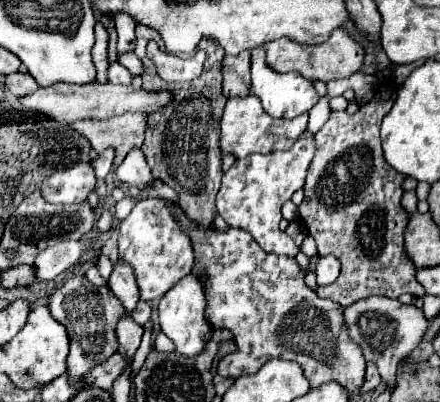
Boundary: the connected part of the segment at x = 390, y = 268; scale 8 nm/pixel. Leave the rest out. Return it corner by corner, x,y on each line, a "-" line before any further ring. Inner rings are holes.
394,81
382,83
376,89
374,97
368,103
360,105
360,109
354,115
348,115
346,111
332,111
324,127
318,133
314,133
316,155
308,169
304,185
306,197
298,207
298,215
306,225
308,233
314,237
318,245
318,255
336,255
342,263
340,277
332,285
316,289
318,297
332,299
342,307
358,299
364,299
368,295
384,295
392,299
398,299
402,293
410,293
414,297
424,295
424,287
416,281
416,267
408,257
408,253
404,251
404,231
410,219
410,213
402,207
402,195
404,195
402,181
406,179
406,175
392,169
392,193
386,193
386,179
390,175
390,165
386,163
380,145
380,123
384,115
392,109
396,93
398,85

